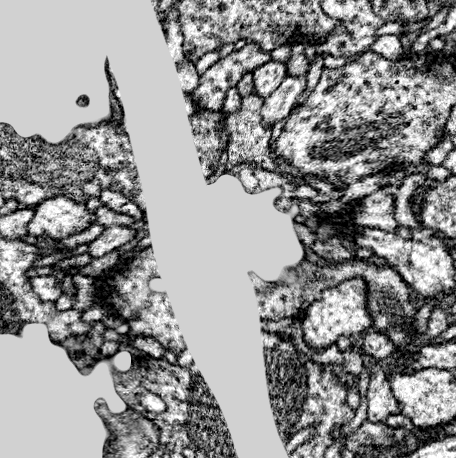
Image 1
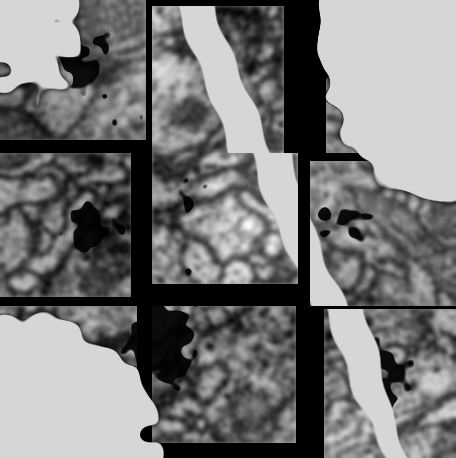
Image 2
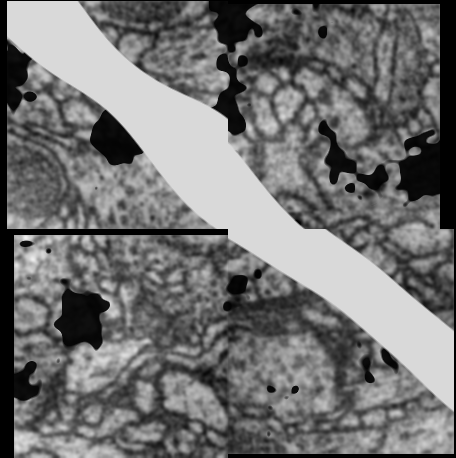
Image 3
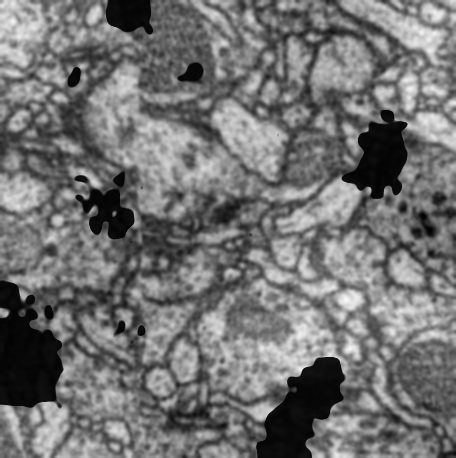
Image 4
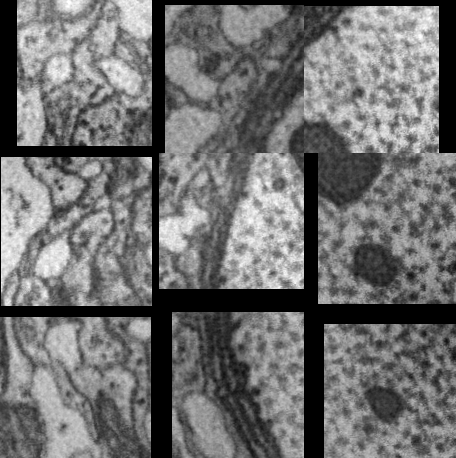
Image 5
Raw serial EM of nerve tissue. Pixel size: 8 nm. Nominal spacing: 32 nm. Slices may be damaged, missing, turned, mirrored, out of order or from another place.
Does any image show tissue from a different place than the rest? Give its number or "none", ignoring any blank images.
5

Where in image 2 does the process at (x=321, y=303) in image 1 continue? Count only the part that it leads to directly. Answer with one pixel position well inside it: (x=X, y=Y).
(x=57, y=104)

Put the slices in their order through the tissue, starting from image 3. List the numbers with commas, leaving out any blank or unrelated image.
3, 1, 4, 2

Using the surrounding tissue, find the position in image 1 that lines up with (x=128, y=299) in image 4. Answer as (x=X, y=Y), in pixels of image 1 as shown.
(x=227, y=119)

